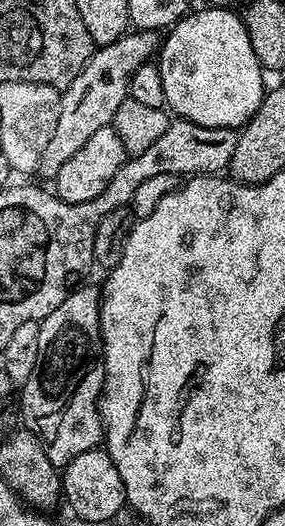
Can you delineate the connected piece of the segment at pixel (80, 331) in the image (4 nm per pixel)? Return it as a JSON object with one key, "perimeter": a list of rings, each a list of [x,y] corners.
{"perimeter":[[[82,284],[41,320],[39,331],[39,359],[31,379],[20,386],[19,405],[21,401],[21,417],[24,428],[29,429],[41,440],[47,459],[58,467],[64,467],[75,459],[75,455],[83,455],[83,451],[91,451],[102,444],[105,426],[101,423],[101,391],[105,388],[105,359],[101,348],[101,294],[102,290],[93,285]]]}

